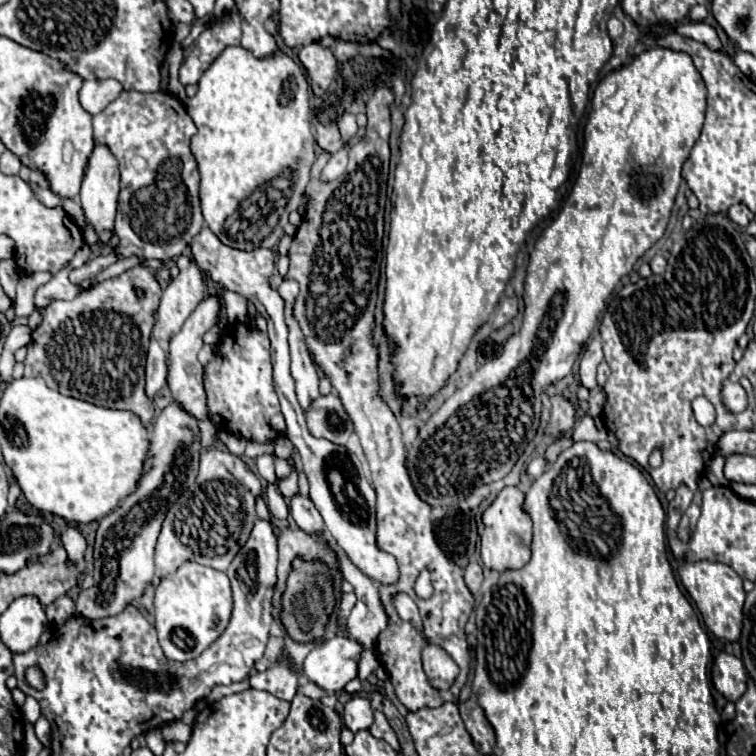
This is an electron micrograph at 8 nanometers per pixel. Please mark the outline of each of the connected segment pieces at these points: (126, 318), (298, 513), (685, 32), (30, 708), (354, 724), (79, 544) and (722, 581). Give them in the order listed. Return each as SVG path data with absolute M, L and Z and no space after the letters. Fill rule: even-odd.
M133 267L113 279L101 281L71 301L51 301L45 309L41 325L33 331L33 343L29 345L25 359L25 375L43 377L47 387L59 391L61 395L69 395L109 409L133 411L147 425L153 417L153 403L145 395L145 355L159 301L161 287L147 267ZM135 287L143 289L145 297L139 299Z
M297 493L289 499L289 511L291 517L295 519L295 523L307 531L307 533L325 533L325 523L323 517L319 515L319 511L315 509L315 505L311 503L309 497L305 497L303 493Z
M683 21L683 23L675 25L673 31L679 33L679 35L683 35L683 37L691 37L691 39L695 39L695 41L699 41L699 43L705 43L705 45L711 47L713 51L723 51L723 53L727 53L727 51L723 49L723 45L719 43L719 37L717 37L715 29L713 29L711 25L707 25L707 23Z
M27 697L27 699L25 699L23 717L25 717L27 721L31 721L31 723L35 723L35 721L41 717L41 713L39 713L39 703L37 703L35 697Z
M353 695L345 705L343 705L343 723L353 731L363 731L363 729L369 729L371 723L373 723L373 709L371 709L371 703L369 699L365 697L359 697L359 695Z
M67 527L61 535L63 539L63 547L67 551L67 563L71 565L81 565L83 563L83 553L85 553L85 539L77 529Z
M681 561L679 575L687 593L697 603L697 609L707 629L719 639L737 641L743 627L743 601L745 601L743 579L731 567L721 563L711 563L711 561L699 561L699 563Z

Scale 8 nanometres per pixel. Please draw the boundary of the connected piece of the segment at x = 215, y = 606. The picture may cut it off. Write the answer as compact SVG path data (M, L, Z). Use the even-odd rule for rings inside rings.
M193 561L183 563L173 575L163 577L155 589L153 601L155 601L155 629L159 635L159 643L165 651L165 657L173 661L189 661L199 657L225 631L233 609L229 577L221 571L215 571L211 567ZM177 627L185 629L193 637L195 645L191 649L183 651L171 641L171 631Z

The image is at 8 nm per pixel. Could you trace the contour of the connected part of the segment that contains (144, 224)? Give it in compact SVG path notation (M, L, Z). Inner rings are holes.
M123 91L107 109L93 117L93 131L95 141L105 143L119 161L121 193L115 231L121 245L119 257L109 251L91 259L81 269L73 269L69 279L77 285L83 279L97 277L107 265L129 255L171 261L183 255L189 249L191 239L203 229L199 169L189 149L189 141L197 133L197 127L177 97L161 91Z

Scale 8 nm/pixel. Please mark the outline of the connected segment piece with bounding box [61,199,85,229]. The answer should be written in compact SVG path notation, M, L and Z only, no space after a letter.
M61 199L61 201L63 201L63 209L67 211L67 215L83 229L85 227L85 215L83 215L81 203L75 201L75 199Z

